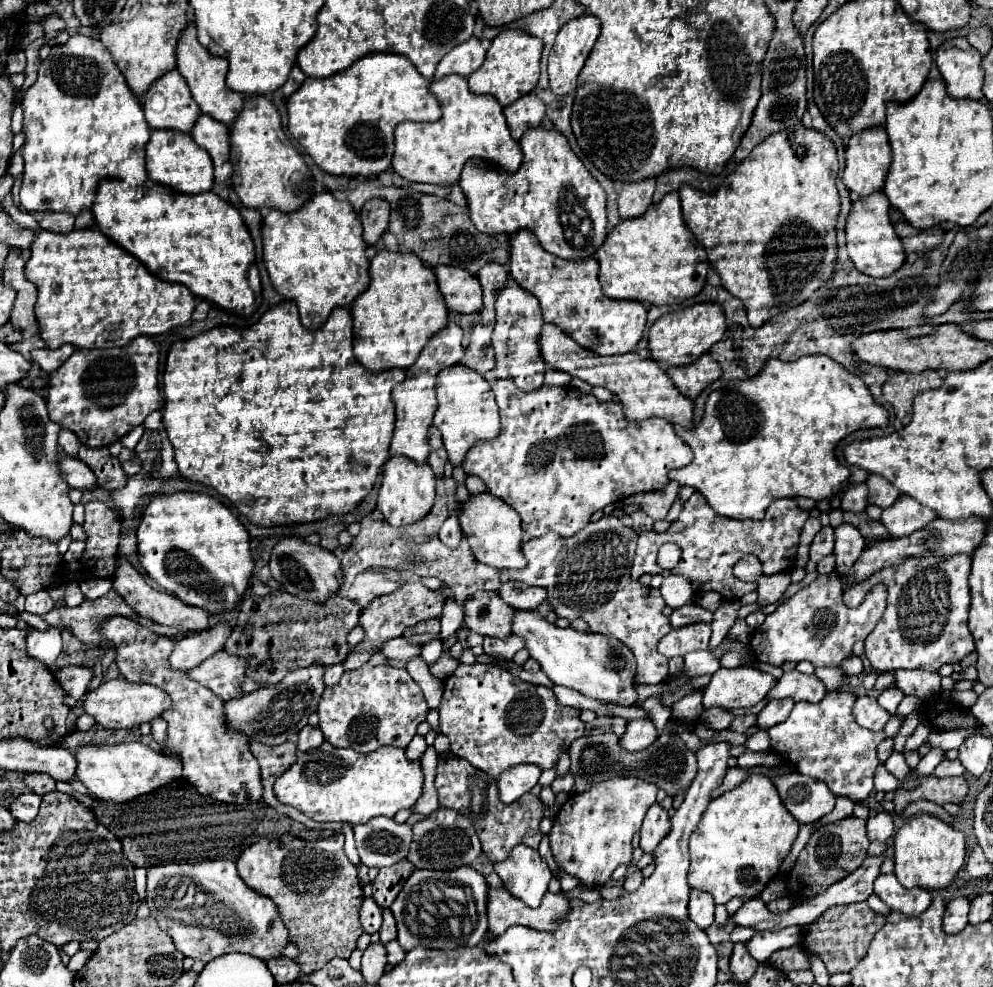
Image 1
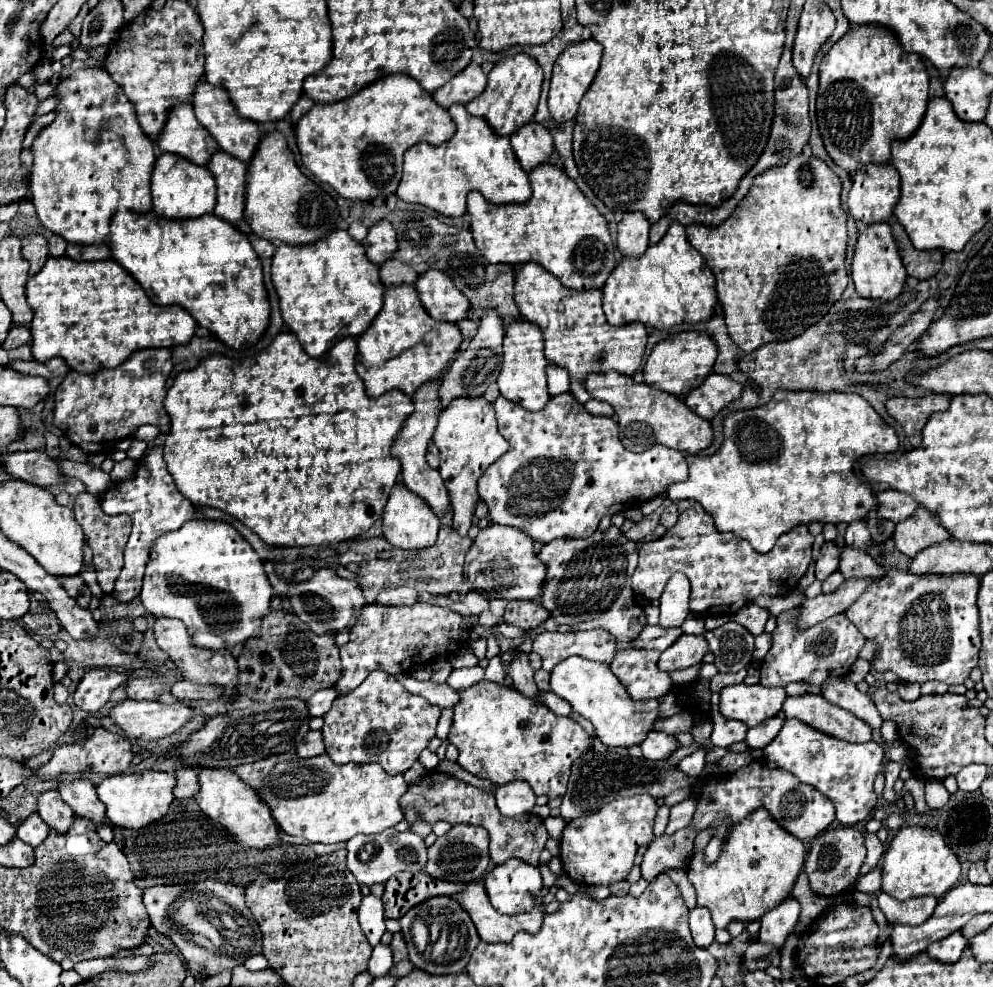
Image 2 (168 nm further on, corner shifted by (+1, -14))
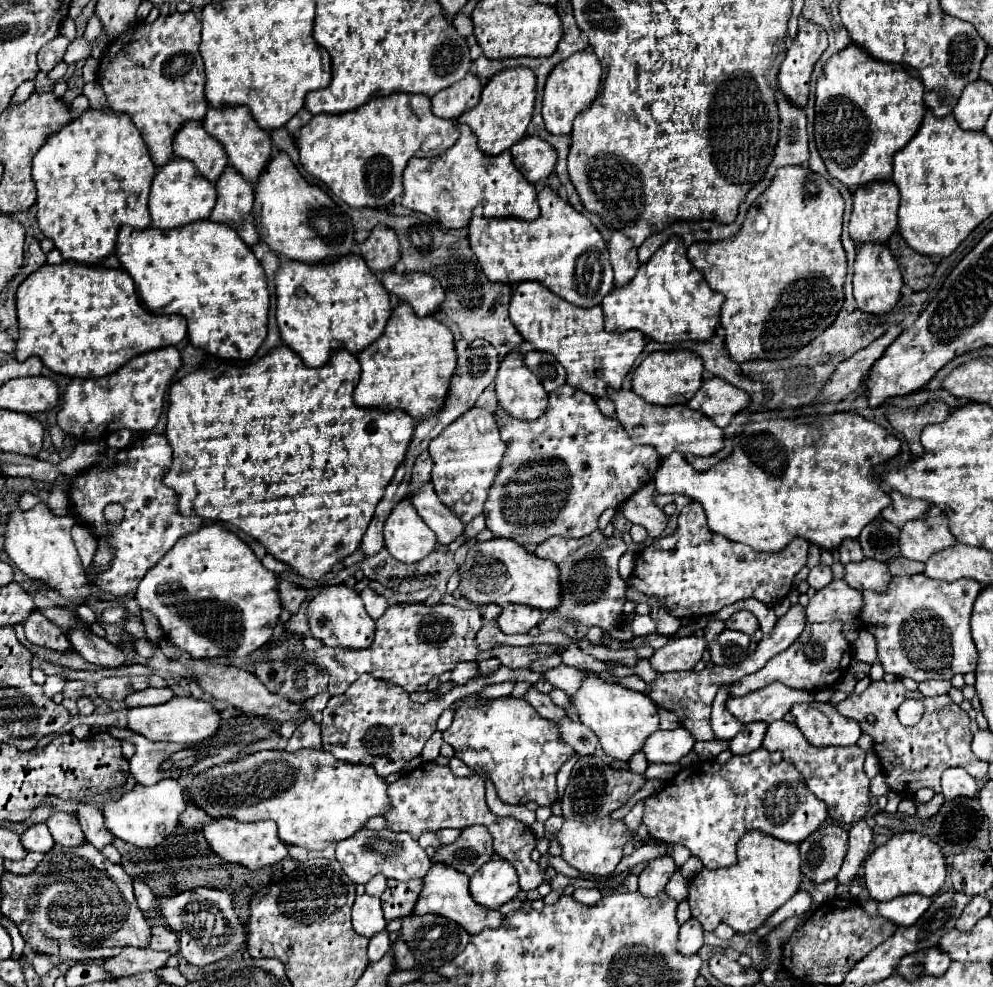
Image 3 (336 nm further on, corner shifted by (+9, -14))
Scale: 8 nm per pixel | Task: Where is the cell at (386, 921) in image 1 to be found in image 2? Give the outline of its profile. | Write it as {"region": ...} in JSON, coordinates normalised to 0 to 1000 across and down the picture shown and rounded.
{"region":[[[398,945],[396,947],[396,953],[394,953],[394,961],[396,961],[396,972],[398,976],[410,972],[410,957],[406,953],[406,947],[404,945]]]}

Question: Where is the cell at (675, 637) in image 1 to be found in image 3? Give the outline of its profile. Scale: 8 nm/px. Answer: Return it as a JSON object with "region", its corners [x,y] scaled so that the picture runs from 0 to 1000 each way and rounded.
{"region":[[[700,643],[684,645],[674,649],[670,656],[662,658],[654,672],[658,680],[672,682],[672,680],[694,680],[706,668],[708,660],[712,658],[712,649]]]}

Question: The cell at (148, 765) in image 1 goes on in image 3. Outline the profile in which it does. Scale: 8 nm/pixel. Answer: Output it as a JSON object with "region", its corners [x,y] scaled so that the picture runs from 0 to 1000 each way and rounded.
{"region":[[[164,789],[152,797],[136,795],[122,807],[108,810],[104,816],[104,826],[106,826],[106,836],[110,836],[110,842],[116,848],[136,858],[156,858],[162,856],[164,850],[176,842],[178,830],[184,820],[186,820],[184,797],[176,789]]]}

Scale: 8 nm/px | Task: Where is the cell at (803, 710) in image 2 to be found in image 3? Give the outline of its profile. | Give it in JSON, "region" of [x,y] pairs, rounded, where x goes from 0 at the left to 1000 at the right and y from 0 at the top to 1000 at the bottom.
{"region":[[[805,712],[797,716],[797,726],[817,755],[861,755],[867,747],[867,737],[855,726],[847,726],[835,712]]]}

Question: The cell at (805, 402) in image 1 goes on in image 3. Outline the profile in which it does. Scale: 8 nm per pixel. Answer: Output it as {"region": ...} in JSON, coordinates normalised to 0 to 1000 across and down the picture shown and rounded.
{"region":[[[784,414],[762,416],[754,418],[754,427],[748,431],[746,439],[738,443],[738,457],[732,465],[724,467],[712,477],[700,477],[688,461],[676,459],[668,465],[668,471],[660,481],[660,495],[668,502],[690,502],[706,510],[718,540],[750,550],[760,558],[780,560],[799,544],[815,546],[827,556],[843,556],[851,544],[865,544],[867,536],[877,530],[887,516],[895,514],[897,506],[885,495],[877,473],[901,463],[905,453],[907,449],[901,441],[897,441],[891,433],[867,422],[865,418],[837,418],[819,425],[795,422]]]}

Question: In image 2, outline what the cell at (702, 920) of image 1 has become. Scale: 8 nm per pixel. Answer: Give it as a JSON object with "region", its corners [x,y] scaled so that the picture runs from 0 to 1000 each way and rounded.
{"region":[[[700,919],[694,923],[694,941],[702,959],[712,961],[720,953],[720,939],[714,927],[714,921]]]}

